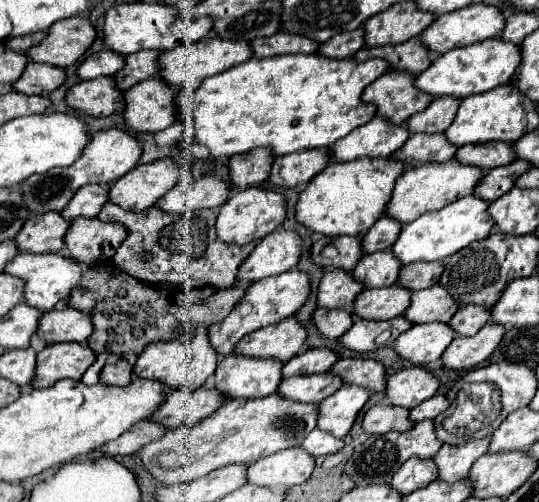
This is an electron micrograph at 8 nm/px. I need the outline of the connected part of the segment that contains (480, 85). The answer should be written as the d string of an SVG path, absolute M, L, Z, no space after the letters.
M490 38L482 40L464 48L454 48L440 58L432 62L428 70L424 70L420 76L416 76L416 88L422 92L428 92L432 96L454 96L454 98L466 98L472 94L488 92L500 84L508 84L512 80L512 74L516 72L516 66L520 64L522 54L520 46L506 42L502 38Z

